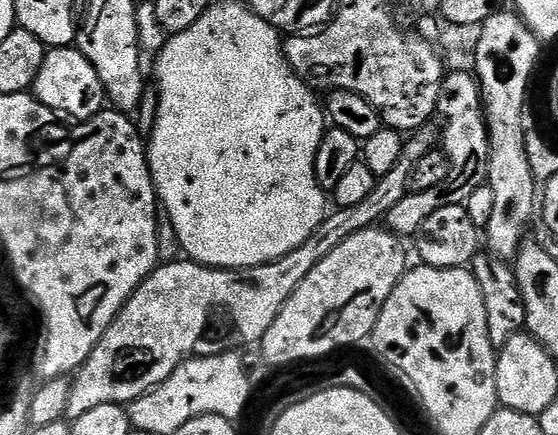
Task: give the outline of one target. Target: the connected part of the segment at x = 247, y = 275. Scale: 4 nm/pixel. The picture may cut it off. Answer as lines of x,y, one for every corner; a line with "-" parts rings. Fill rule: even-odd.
424,134
413,135
405,143
398,166
394,166
390,174
379,177
374,190
370,190
370,195
358,202
358,206
329,211
318,230
314,230
298,250
290,250
290,254
274,262
236,272
223,272
220,268
212,268
216,266
205,266
187,258
177,258
157,266
144,279
142,286
138,286
98,346
94,346
90,358
75,373
67,419
82,418
86,410
94,410
94,406
103,404
127,406
166,382
176,367
199,349
196,347
219,308
228,312
237,334
246,343
259,345
266,330
274,324
274,318
278,318
278,310
286,306
286,298
298,290
298,282
302,282
302,278
306,278
306,274
310,274
326,254
330,254
330,250
342,246
346,238
354,238
358,230
377,227
388,217
390,210
402,202
408,192
408,175
410,170
414,170
414,162
433,147
430,137
420,135

